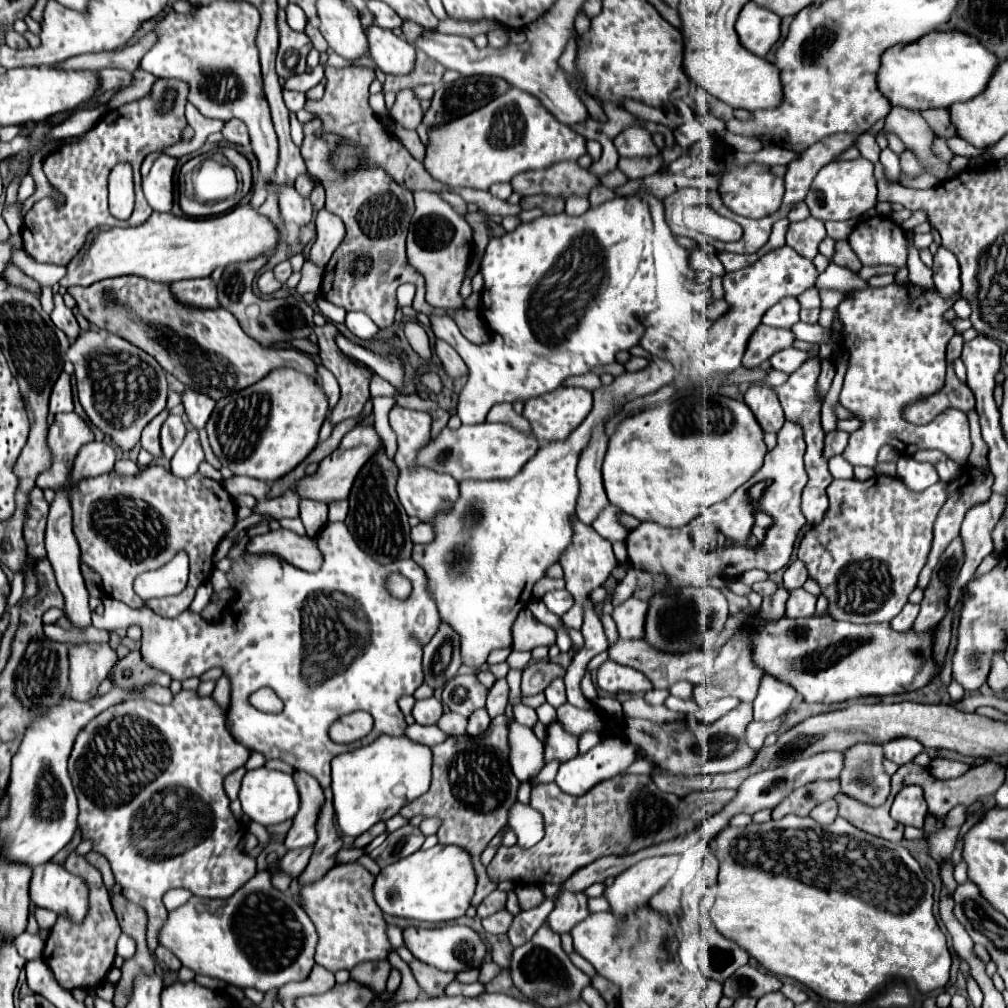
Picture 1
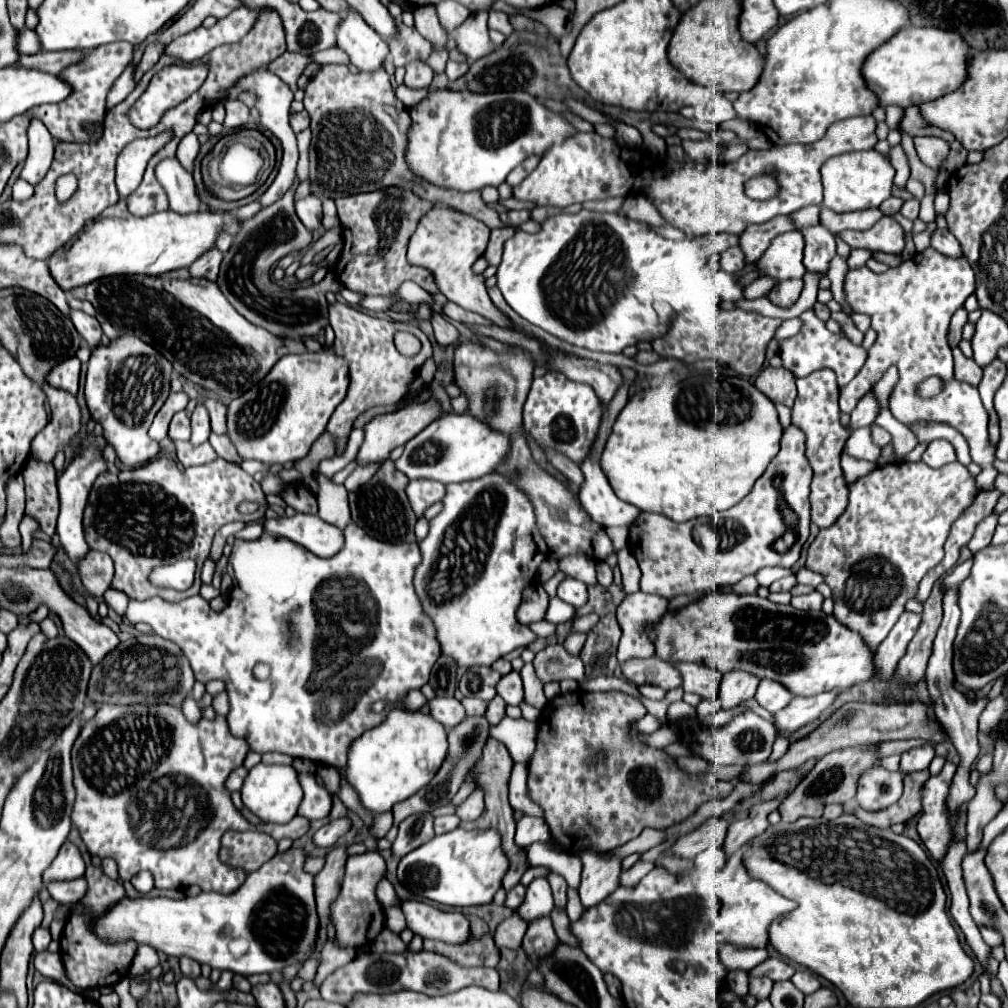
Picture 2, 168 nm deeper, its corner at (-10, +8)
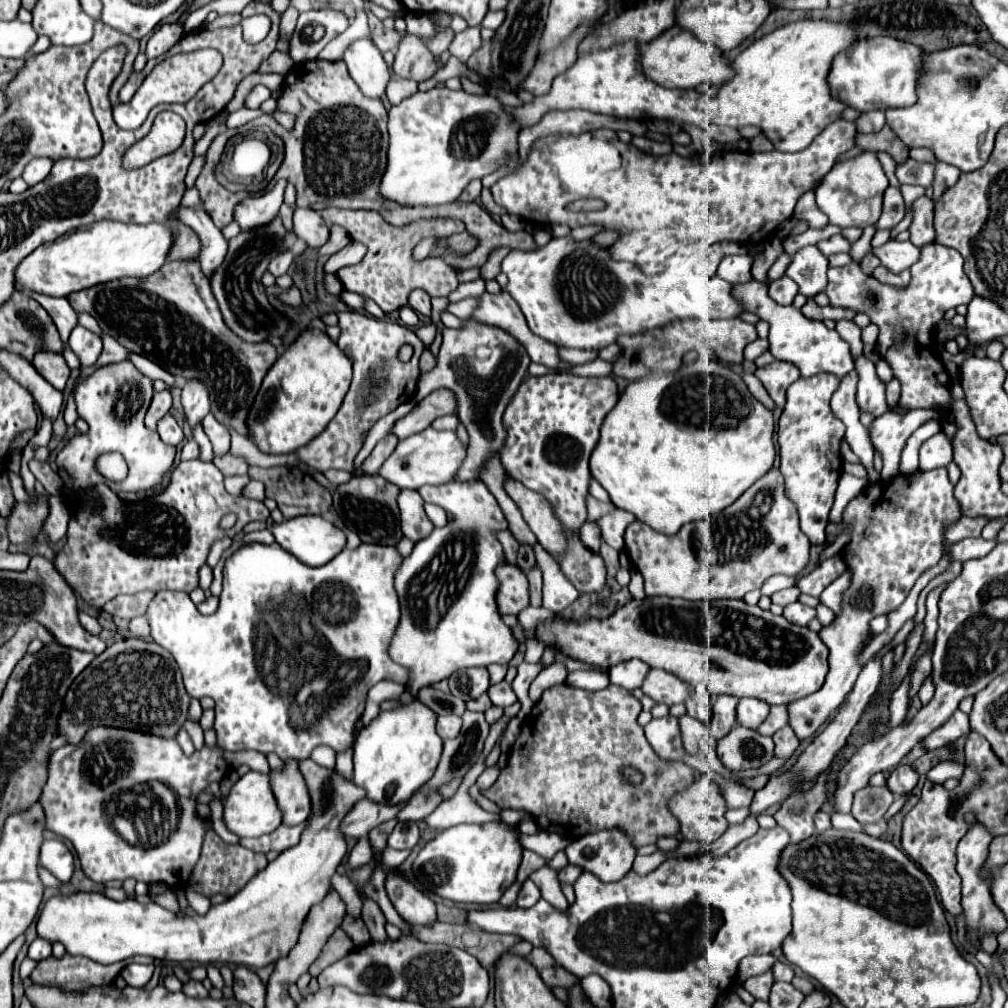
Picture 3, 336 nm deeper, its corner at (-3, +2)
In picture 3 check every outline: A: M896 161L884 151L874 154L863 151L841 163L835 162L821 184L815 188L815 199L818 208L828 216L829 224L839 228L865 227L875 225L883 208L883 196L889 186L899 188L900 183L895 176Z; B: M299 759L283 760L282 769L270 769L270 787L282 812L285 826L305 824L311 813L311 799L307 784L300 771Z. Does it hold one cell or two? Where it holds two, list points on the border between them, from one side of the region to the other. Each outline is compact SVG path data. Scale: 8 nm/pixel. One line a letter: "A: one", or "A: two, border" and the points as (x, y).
A: two, border (876, 154), (883, 170), (889, 185)
B: one

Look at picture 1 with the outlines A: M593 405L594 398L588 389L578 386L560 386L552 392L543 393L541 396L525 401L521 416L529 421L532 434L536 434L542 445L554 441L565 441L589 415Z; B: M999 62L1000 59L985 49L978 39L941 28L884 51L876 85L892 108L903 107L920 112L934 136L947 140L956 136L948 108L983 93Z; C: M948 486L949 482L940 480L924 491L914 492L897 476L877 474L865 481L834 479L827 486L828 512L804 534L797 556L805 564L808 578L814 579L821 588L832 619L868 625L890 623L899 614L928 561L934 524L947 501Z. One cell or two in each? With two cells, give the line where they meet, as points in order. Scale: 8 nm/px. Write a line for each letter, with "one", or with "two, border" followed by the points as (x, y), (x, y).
A: one
B: two, border (947, 109), (931, 107), (920, 112)
C: one

